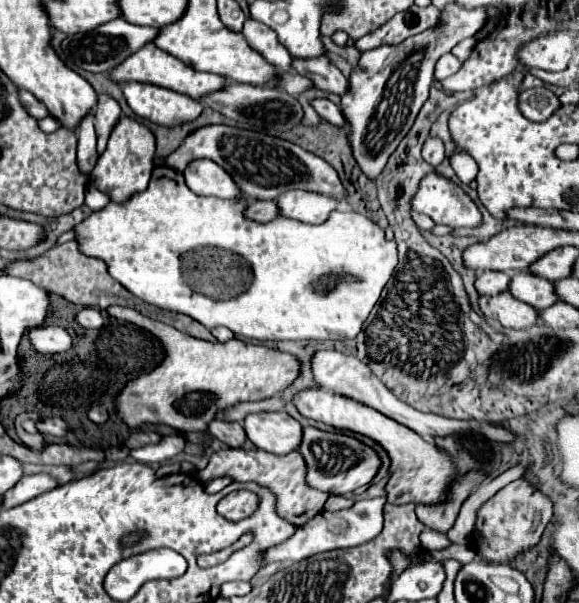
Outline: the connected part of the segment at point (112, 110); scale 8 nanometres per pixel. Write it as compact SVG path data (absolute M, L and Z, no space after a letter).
M99 95L99 105L95 113L95 131L97 131L97 151L105 151L105 141L109 139L111 129L117 125L117 119L121 119L121 107L119 103L109 95Z

